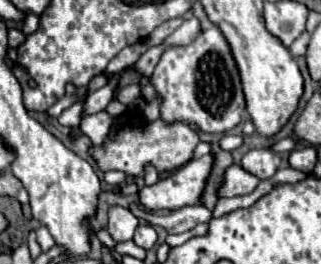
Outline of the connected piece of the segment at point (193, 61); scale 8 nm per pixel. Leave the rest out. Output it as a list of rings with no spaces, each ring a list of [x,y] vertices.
[[[217,26],[203,30],[189,46],[167,48],[151,76],[151,84],[163,98],[161,118],[165,122],[183,120],[205,132],[233,130],[245,112],[239,68],[233,60],[229,42]]]

